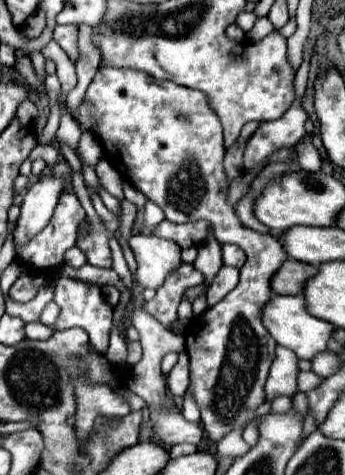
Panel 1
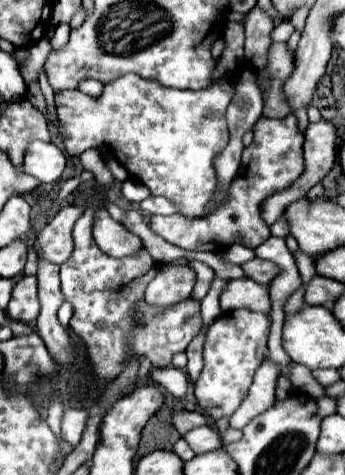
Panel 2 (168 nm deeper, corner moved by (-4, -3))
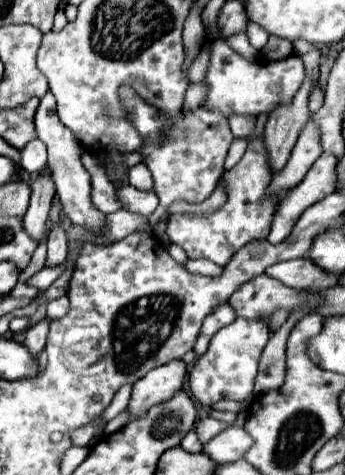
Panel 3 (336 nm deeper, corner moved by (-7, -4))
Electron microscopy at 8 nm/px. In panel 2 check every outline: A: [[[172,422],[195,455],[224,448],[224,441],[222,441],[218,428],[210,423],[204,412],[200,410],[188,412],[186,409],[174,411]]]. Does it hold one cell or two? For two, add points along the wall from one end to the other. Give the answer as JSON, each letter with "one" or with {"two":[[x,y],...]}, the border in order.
{"A":{"two":[[209,423],[193,428],[181,436]]}}

